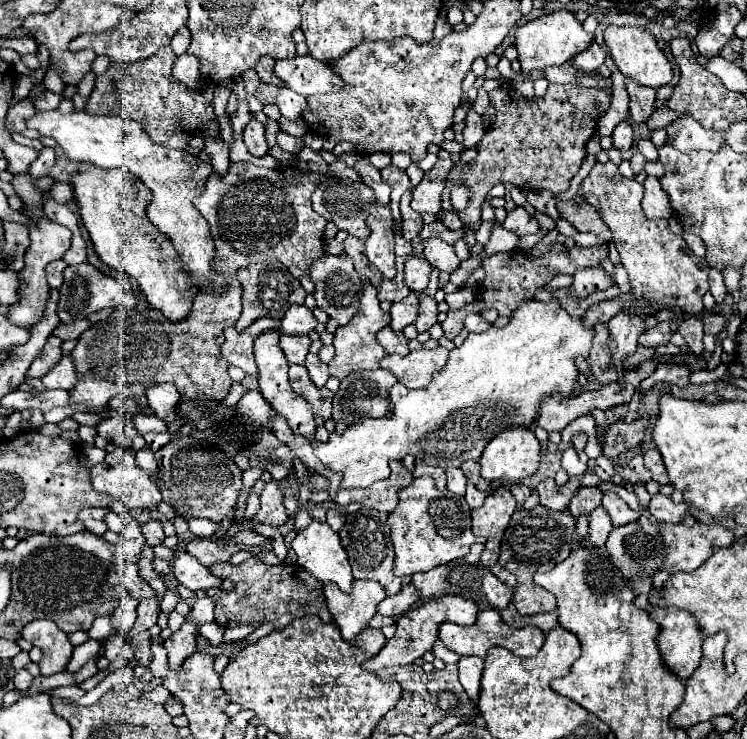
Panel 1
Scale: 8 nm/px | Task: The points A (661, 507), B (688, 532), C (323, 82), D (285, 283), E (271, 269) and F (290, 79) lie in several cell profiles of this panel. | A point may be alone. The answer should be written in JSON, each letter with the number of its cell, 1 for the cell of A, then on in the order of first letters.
{"A":1,"B":2,"C":3,"D":4,"E":4,"F":3}

